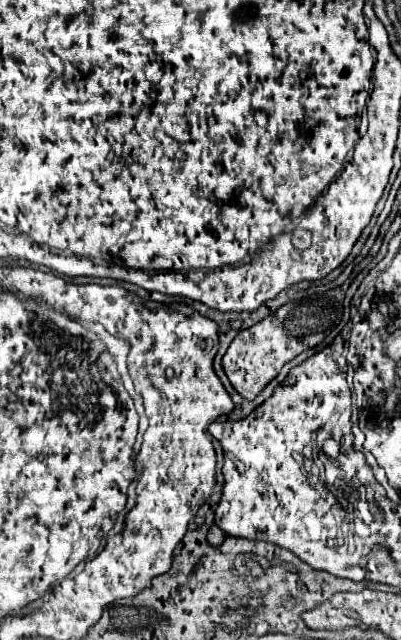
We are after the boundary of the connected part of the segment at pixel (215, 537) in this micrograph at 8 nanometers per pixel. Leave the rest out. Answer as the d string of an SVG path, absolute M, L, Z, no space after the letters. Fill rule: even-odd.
M212 525L210 531L208 531L208 535L206 535L206 539L208 539L208 543L210 543L212 547L220 547L226 537L228 537L228 535L226 535L222 529L218 529L216 525Z

